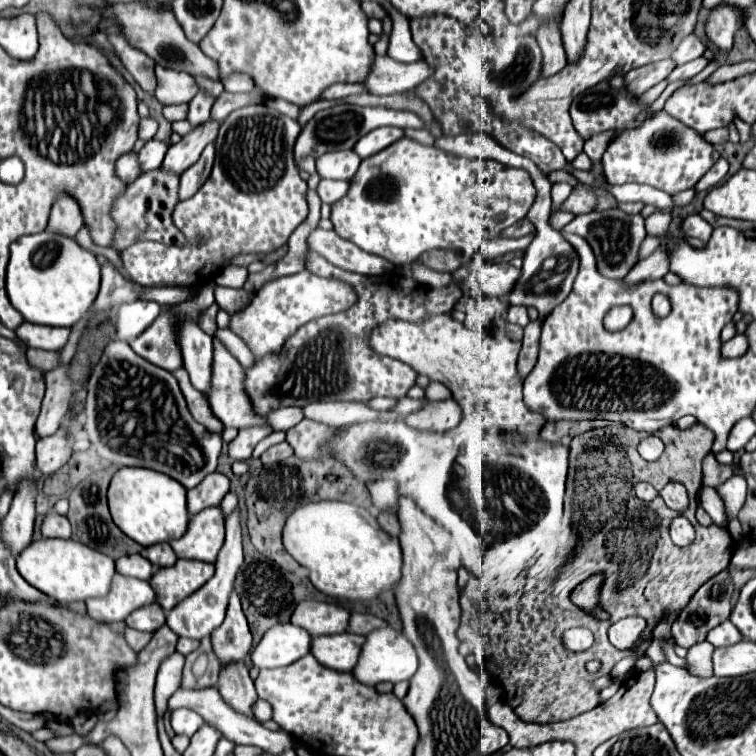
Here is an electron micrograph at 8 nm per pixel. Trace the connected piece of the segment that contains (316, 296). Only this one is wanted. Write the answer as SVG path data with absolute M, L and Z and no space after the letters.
M303 270L299 274L275 278L263 284L255 292L251 304L245 310L239 310L231 316L229 330L235 332L239 338L243 338L247 348L259 360L269 354L279 354L285 342L309 320L319 318L323 314L335 314L347 310L353 302L355 302L355 292L351 292L347 284L329 278L319 278Z

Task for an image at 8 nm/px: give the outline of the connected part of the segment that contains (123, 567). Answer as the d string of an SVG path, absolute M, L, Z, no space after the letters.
M141 554L123 556L115 564L117 564L117 572L119 574L131 576L131 578L139 578L139 580L151 580L151 576L155 572L153 564L147 558L143 558Z

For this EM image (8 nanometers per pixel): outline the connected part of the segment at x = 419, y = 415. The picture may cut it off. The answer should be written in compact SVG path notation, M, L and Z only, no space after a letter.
M455 400L429 402L419 412L407 416L407 424L423 432L447 432L461 422L461 408Z

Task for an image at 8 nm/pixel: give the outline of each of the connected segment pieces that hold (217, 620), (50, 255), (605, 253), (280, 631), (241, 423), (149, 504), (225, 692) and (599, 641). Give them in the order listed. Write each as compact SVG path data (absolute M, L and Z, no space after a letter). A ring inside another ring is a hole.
M235 508L227 520L225 520L225 526L227 526L227 538L225 538L225 544L217 556L217 562L215 562L215 576L203 586L199 588L199 592L195 592L195 596L189 596L187 600L183 600L183 604L177 604L169 614L167 614L167 626L177 634L177 636L183 636L183 638L195 638L195 640L201 640L201 638L207 638L211 636L211 632L215 628L219 628L223 624L223 618L225 618L225 610L227 610L227 604L229 604L229 596L233 592L233 584L235 584L235 576L243 564L243 546L241 546L241 508Z
M41 232L21 236L11 244L7 266L7 294L11 304L27 322L45 326L75 326L91 308L99 292L99 262L97 256L81 248L75 240Z
M605 210L605 212L589 212L589 214L579 214L575 216L565 228L563 232L575 232L579 236L583 236L585 240L589 240L595 256L597 256L597 270L605 276L605 278L615 278L619 280L621 276L625 276L633 264L637 262L637 252L639 246L645 238L645 218L641 214L625 214L621 210Z
M287 624L269 628L257 648L251 652L251 660L257 668L279 668L297 662L311 652L311 636L307 630Z
M215 340L213 342L213 376L211 376L211 388L205 392L207 396L207 402L213 410L213 414L225 424L225 426L233 426L233 428L247 428L247 426L255 426L255 424L263 424L265 418L259 418L255 416L249 400L247 400L247 394L243 392L243 376L245 376L245 370L243 366L237 362L235 356L231 356L225 346Z
M119 468L109 486L109 510L115 524L141 546L171 542L187 532L187 490L169 476L147 468Z
M231 664L231 668L223 668L219 674L217 690L235 712L255 718L253 704L257 702L257 692L245 664Z
M693 424L687 430L679 430L677 426L665 426L655 432L665 444L665 452L659 460L647 462L639 456L637 444L647 434L631 430L627 426L619 426L617 430L589 430L571 440L571 454L569 454L569 476L567 476L567 492L565 492L565 514L563 524L557 540L549 544L543 552L543 560L535 560L535 564L527 570L523 570L519 576L513 576L513 588L511 584L497 586L495 590L495 604L493 596L485 592L487 598L487 610L481 614L481 632L485 636L485 670L503 686L505 698L503 702L509 704L515 714L533 724L549 724L559 720L569 720L573 716L579 716L591 708L599 705L599 694L589 688L589 682L597 676L609 674L611 668L634 653L634 649L621 651L615 648L609 638L607 630L613 622L627 618L627 616L641 616L648 624L646 635L655 630L655 626L671 612L681 612L687 602L693 598L693 594L715 574L719 574L723 568L727 568L731 554L733 554L733 536L727 528L711 524L701 526L695 518L697 510L697 494L701 490L701 460L705 454L711 452L713 444L713 432L705 428L703 424ZM675 480L685 484L689 494L689 508L683 512L683 516L695 526L697 538L691 546L677 548L673 542L669 542L669 524L673 518L681 516L681 512L675 512L665 506L663 498L657 496L651 502L643 502L635 496L635 482L649 482L657 490L661 490L667 482ZM617 530L617 552L611 552L609 536ZM593 574L603 574L603 586L601 586L601 608L609 614L607 620L599 620L591 616L587 610L575 606L571 602L571 592ZM585 626L595 634L595 644L589 650L573 652L567 650L563 644L563 634L569 628ZM599 660L601 668L597 672L587 672L585 662Z

